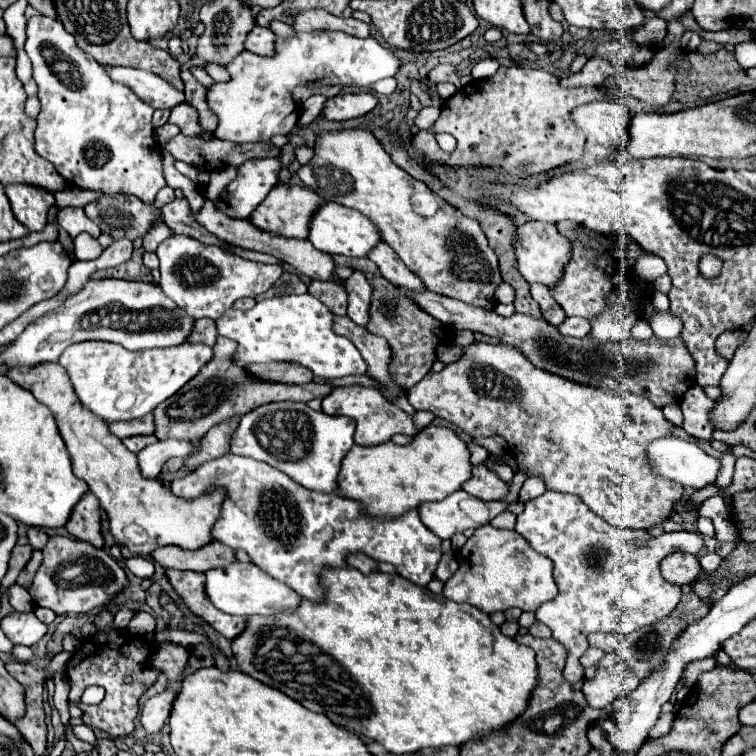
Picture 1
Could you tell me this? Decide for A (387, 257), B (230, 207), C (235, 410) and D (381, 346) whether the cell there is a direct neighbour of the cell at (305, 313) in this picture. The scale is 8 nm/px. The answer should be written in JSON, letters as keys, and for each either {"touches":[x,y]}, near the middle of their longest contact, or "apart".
{"A":"apart","B":"apart","C":{"touches":[234,357]},"D":{"touches":[352,342]}}

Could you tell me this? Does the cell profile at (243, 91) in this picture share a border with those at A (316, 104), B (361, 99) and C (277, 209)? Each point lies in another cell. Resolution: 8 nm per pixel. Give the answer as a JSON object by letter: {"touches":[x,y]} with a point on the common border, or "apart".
{"A":{"touches":[298,113]},"B":{"touches":[356,89]},"C":"apart"}

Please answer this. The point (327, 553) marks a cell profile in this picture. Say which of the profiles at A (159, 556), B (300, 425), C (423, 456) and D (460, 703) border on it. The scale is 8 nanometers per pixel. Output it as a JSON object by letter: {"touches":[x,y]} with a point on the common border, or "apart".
{"A":{"touches":[224,544]},"B":{"touches":[283,473]},"C":{"touches":[371,514]},"D":{"touches":[320,583]}}

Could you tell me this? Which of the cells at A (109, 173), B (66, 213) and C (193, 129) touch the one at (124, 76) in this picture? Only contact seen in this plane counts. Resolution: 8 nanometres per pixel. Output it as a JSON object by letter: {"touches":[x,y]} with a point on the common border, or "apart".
{"A":{"touches":[127,87]},"B":"apart","C":{"touches":[176,105]}}

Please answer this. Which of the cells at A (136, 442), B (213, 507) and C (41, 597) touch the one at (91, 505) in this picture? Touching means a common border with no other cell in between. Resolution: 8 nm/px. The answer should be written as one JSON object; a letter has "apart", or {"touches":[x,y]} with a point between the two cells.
{"A":"apart","B":{"touches":[95,497]},"C":{"touches":[86,541]}}

